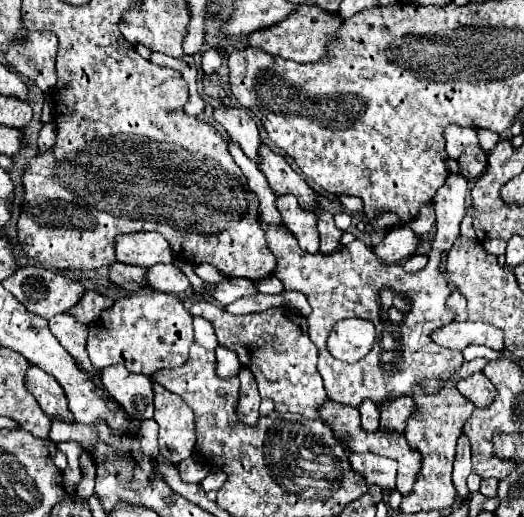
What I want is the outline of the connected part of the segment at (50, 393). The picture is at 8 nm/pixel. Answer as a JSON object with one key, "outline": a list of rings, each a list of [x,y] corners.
{"outline":[[[30,365],[26,371],[26,387],[36,397],[38,405],[52,421],[74,423],[68,411],[64,389],[58,385],[58,381],[52,375],[38,369],[36,365]]]}

